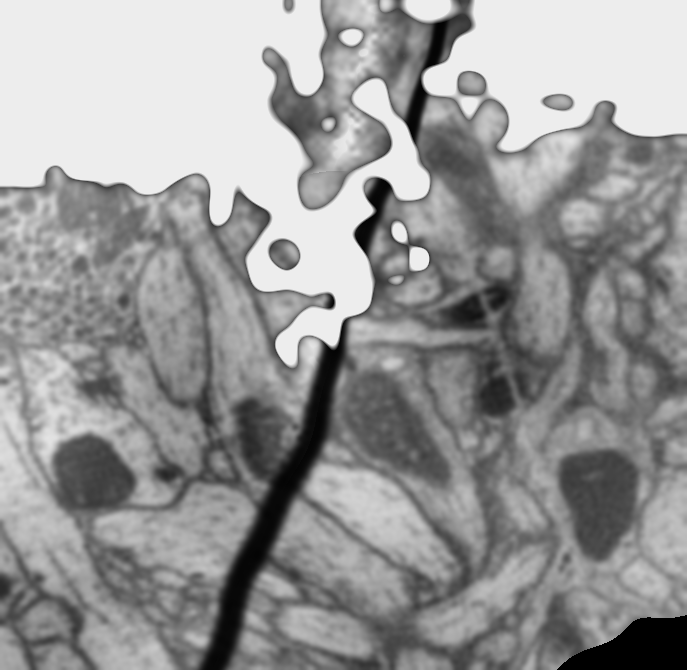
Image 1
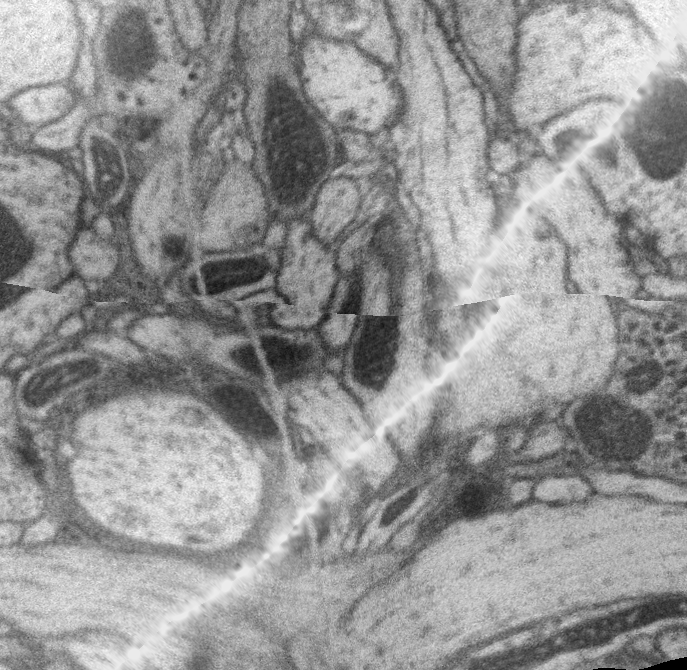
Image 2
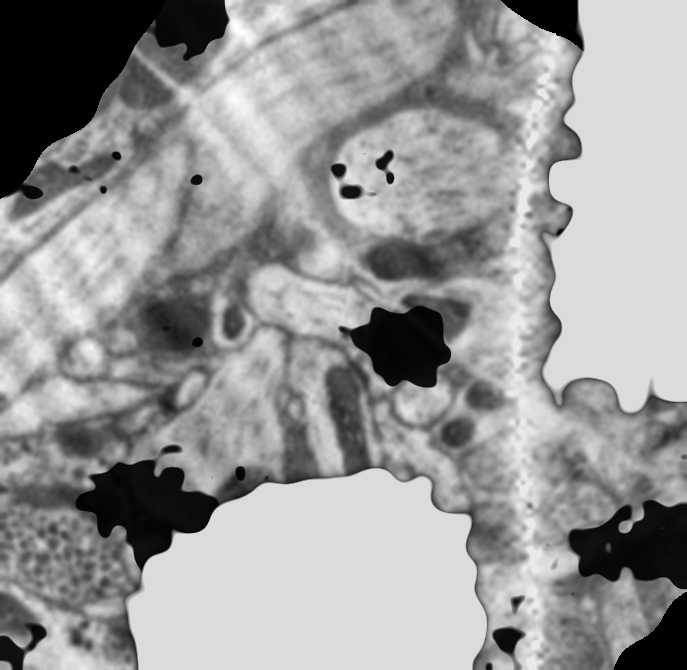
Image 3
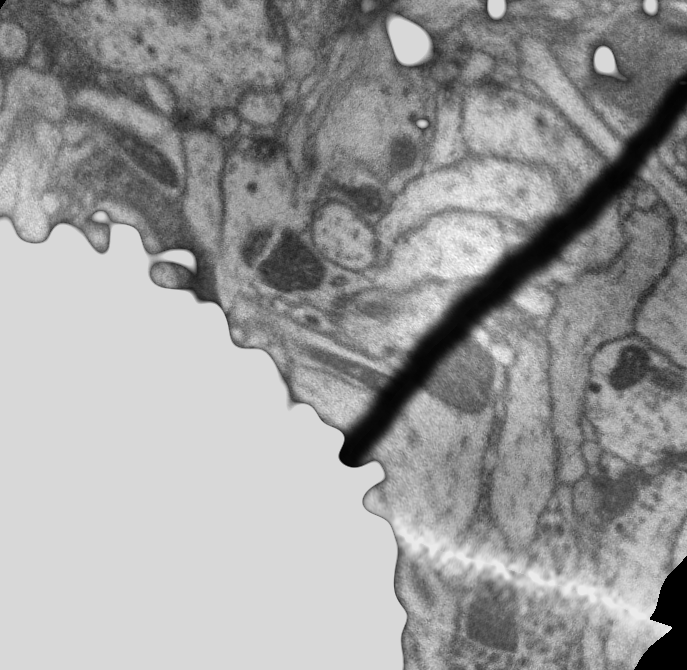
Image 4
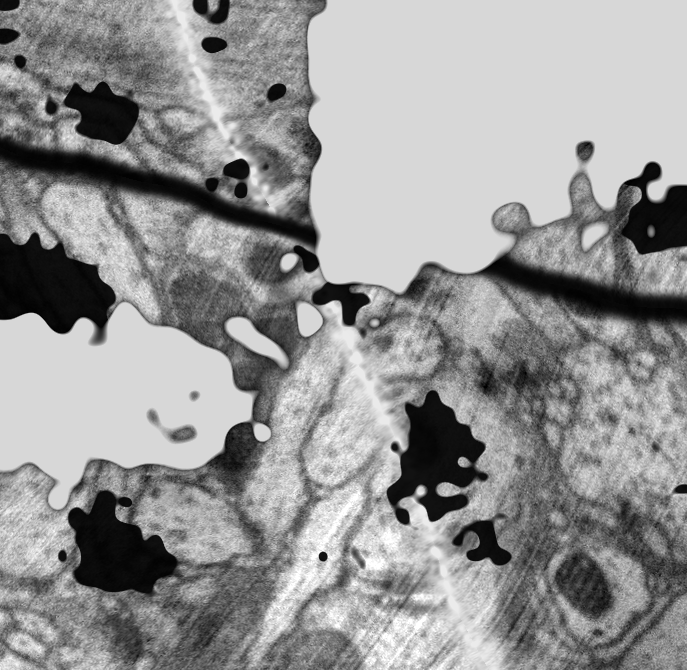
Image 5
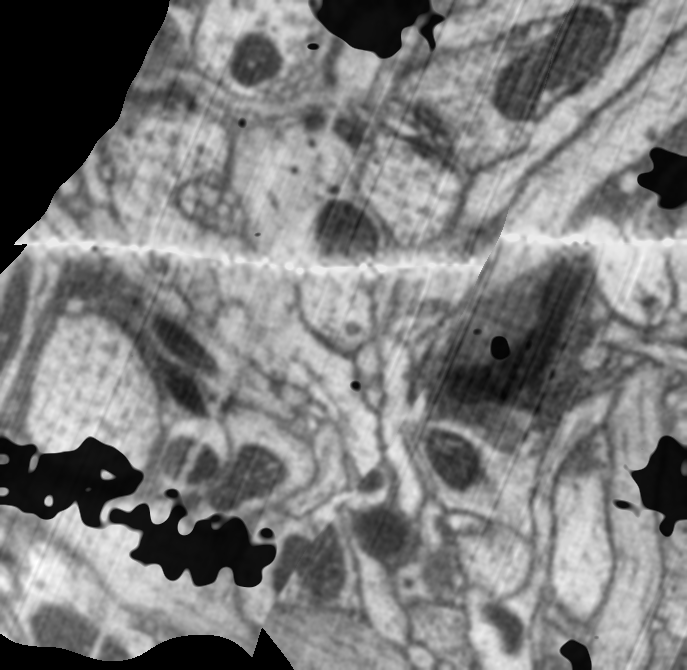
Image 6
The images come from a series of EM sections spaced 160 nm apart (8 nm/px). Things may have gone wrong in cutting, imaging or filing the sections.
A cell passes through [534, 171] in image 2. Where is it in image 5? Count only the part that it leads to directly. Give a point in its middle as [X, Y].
[76, 212]

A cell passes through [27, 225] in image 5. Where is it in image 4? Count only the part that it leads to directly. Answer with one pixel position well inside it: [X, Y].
[598, 313]

